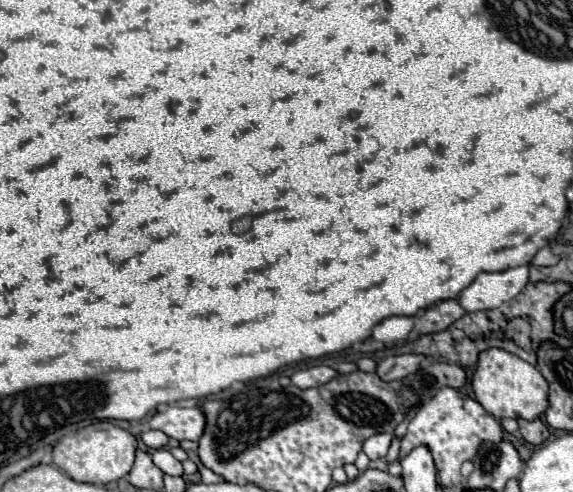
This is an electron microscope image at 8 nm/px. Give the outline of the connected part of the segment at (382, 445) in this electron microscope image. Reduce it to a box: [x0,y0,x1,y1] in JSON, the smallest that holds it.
[362,433,392,459]

